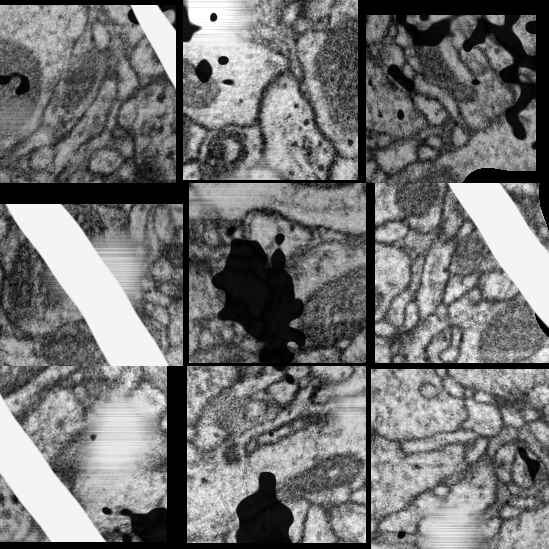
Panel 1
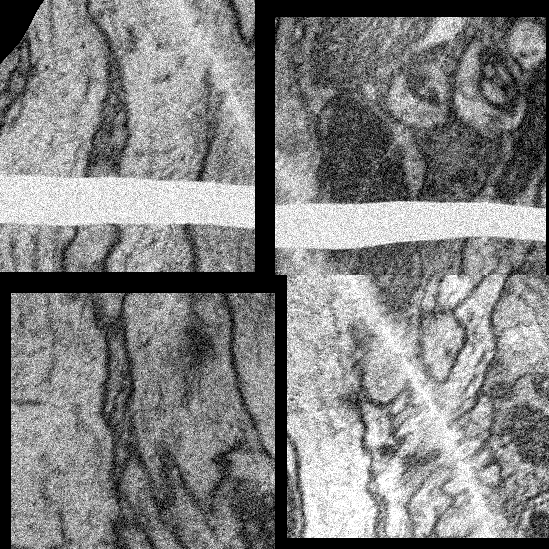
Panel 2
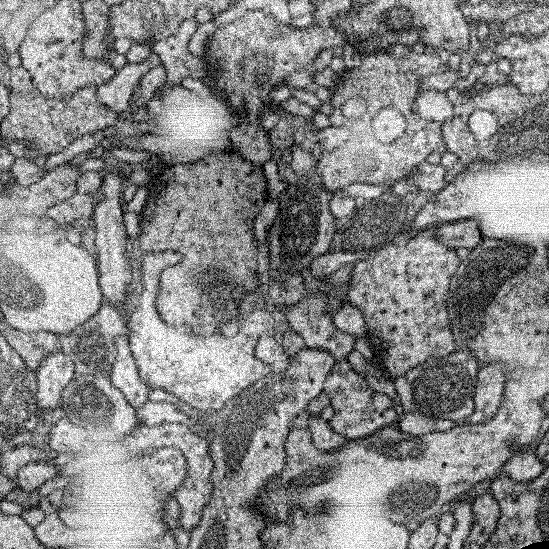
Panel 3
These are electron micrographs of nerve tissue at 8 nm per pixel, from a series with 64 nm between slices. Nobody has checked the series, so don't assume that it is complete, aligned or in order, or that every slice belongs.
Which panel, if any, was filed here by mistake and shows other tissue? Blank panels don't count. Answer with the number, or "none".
2

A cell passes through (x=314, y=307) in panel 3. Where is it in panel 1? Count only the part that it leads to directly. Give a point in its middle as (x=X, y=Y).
(x=107, y=161)

